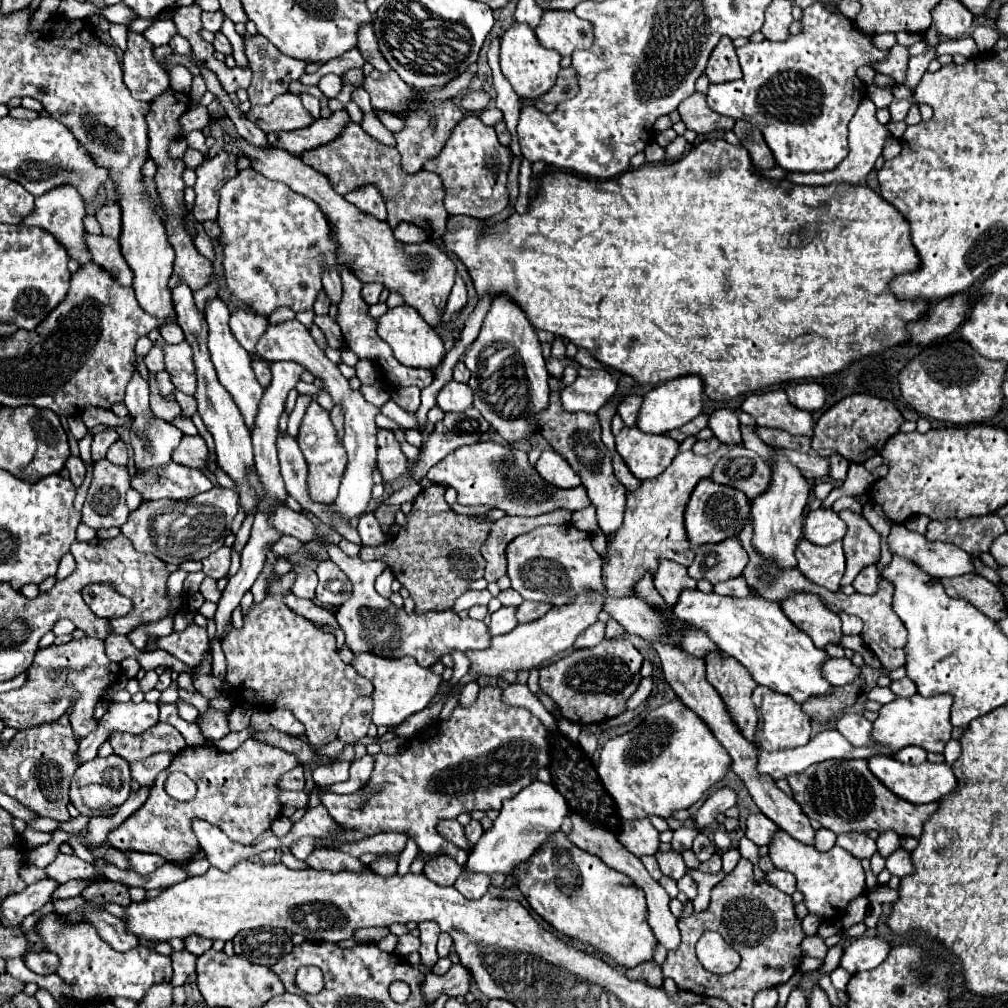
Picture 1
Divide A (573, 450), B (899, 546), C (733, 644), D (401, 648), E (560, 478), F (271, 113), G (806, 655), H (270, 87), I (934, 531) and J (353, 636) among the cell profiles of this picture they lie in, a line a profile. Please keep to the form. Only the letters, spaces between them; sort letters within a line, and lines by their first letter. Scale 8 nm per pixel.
A
B
C G
D J
E
F
H
I

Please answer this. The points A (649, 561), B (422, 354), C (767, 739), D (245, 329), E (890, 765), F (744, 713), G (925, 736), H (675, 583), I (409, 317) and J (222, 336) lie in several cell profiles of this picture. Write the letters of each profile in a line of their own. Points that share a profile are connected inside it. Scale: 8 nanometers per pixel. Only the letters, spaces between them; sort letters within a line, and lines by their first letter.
A
B I
C
D
E
F
G
H
J

